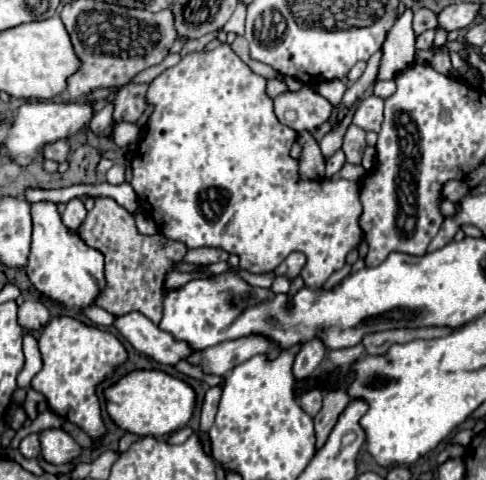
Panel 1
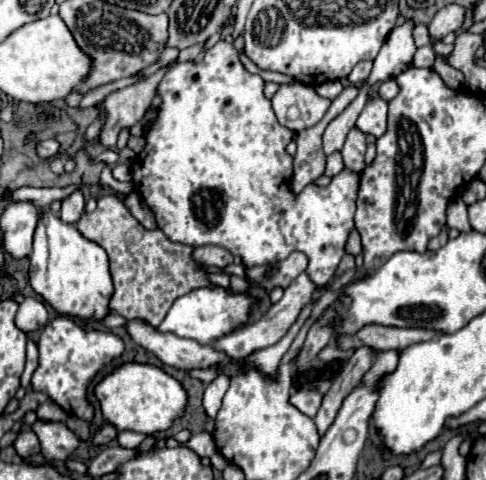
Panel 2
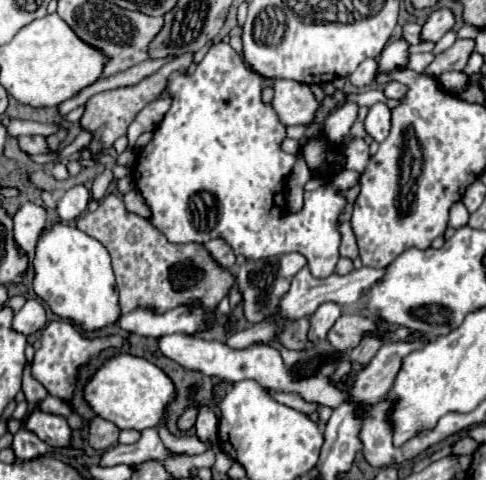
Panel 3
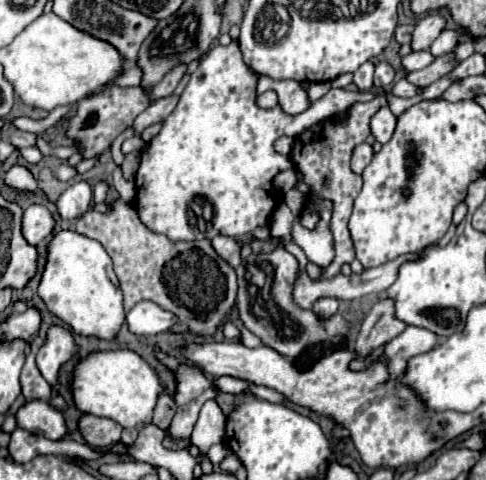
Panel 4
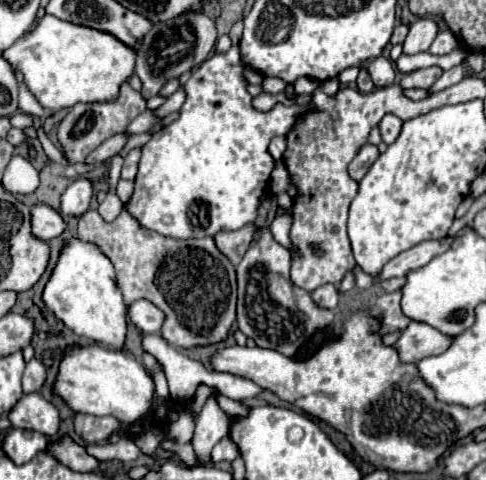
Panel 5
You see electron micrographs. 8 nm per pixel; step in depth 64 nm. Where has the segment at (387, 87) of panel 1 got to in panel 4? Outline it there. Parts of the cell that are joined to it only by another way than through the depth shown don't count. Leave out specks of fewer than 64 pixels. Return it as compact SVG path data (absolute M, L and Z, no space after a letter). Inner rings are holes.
M398 80L392 90L390 90L394 96L402 96L402 98L414 98L418 92L416 92L416 86L406 82L406 80Z

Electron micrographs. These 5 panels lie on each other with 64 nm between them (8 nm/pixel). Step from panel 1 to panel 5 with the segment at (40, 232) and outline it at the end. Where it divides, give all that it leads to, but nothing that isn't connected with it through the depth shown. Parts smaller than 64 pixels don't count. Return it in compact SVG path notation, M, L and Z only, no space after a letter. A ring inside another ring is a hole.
M70 240L64 248L58 266L54 268L46 288L44 304L84 340L94 340L110 350L124 350L126 344L126 304L122 292L114 282L114 268L110 260L94 246L82 240Z

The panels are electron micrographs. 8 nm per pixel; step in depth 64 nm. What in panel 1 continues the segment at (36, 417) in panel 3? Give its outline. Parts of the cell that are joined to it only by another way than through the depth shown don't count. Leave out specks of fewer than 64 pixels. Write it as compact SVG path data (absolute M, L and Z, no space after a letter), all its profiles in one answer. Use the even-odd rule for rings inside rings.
M48 428L40 432L40 444L42 444L42 458L48 464L64 464L74 460L80 454L80 446L76 440L64 432L62 428Z

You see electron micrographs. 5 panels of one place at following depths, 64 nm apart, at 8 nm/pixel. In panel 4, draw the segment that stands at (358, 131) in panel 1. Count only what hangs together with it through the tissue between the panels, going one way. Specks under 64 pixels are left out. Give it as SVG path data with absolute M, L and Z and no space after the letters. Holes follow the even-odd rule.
M362 142L360 146L356 146L356 148L354 148L354 154L352 154L352 162L350 162L352 172L354 172L354 174L362 174L364 168L370 164L372 156L374 156L374 148L372 148L370 144Z

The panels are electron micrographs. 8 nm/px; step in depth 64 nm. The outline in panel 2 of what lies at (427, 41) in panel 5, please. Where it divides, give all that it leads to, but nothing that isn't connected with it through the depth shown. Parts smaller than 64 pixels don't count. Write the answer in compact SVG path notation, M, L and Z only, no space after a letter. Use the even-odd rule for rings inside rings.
M450 4L438 10L428 24L428 34L432 40L442 40L448 32L456 32L464 22L464 8Z

